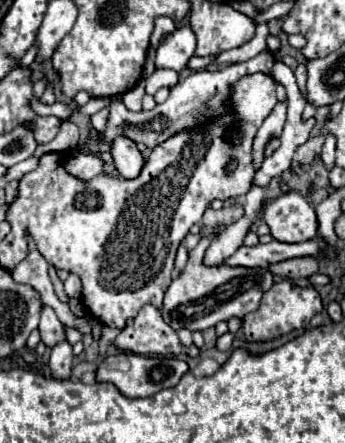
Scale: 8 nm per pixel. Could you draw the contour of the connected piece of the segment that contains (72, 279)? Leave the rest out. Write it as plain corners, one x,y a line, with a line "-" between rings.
69,274
67,282
65,282
65,292
71,296
71,298
77,298
81,294
81,282
77,278
77,274

